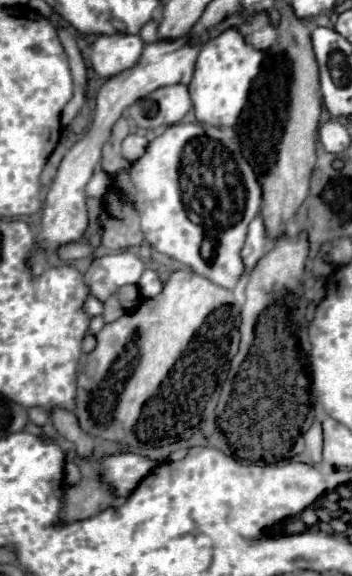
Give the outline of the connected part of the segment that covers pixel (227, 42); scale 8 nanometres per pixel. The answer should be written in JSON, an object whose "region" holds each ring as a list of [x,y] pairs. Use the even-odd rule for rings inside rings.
{"region":[[[233,27],[207,41],[199,51],[195,63],[195,75],[193,81],[189,83],[189,93],[197,121],[217,127],[233,127],[239,119],[241,109],[247,103],[251,81],[257,77],[263,57],[265,53],[245,43],[241,33]]]}

